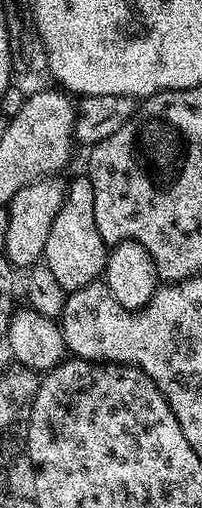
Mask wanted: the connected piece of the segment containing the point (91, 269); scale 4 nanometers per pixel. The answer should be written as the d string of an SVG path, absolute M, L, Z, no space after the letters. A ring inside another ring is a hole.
M86 176L69 181L62 208L58 208L58 216L54 216L54 224L50 224L50 236L46 236L43 265L54 272L54 280L58 280L65 292L71 292L97 281L103 275L108 251L109 247L102 240L98 223L94 220L94 184L90 184Z

